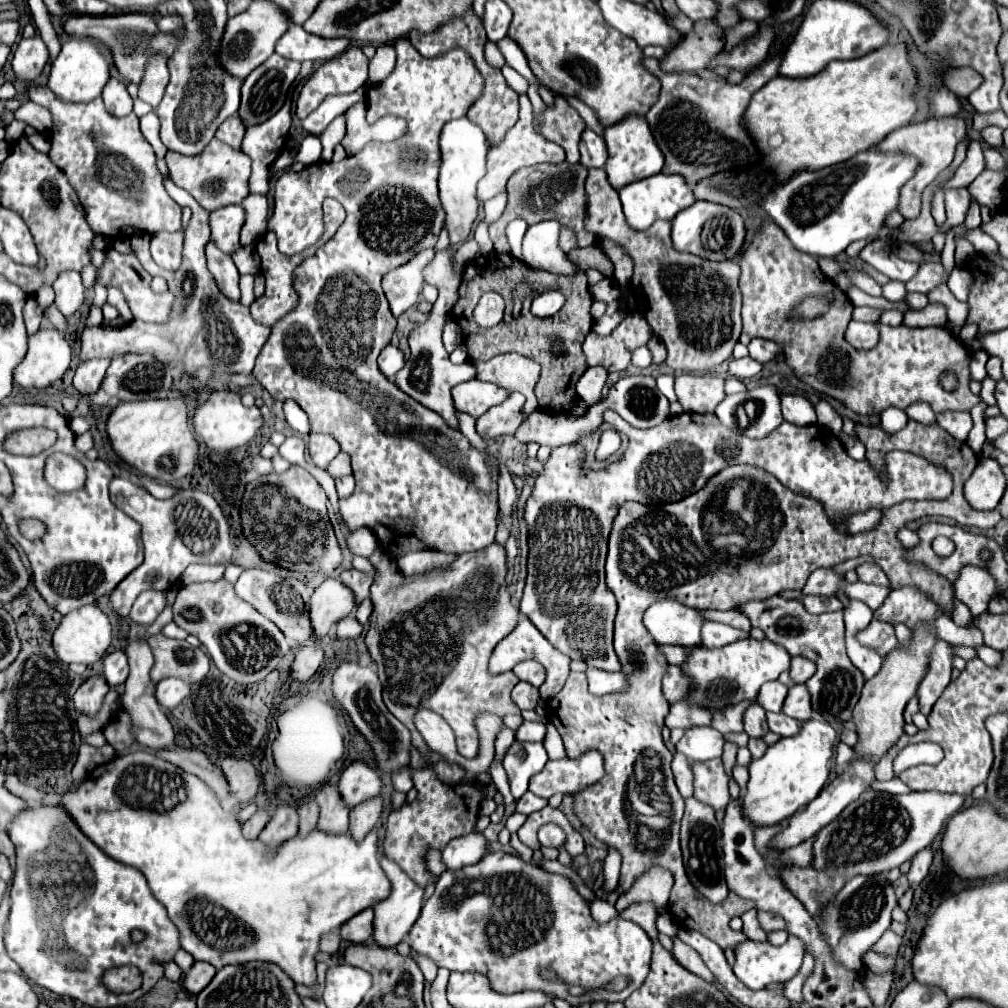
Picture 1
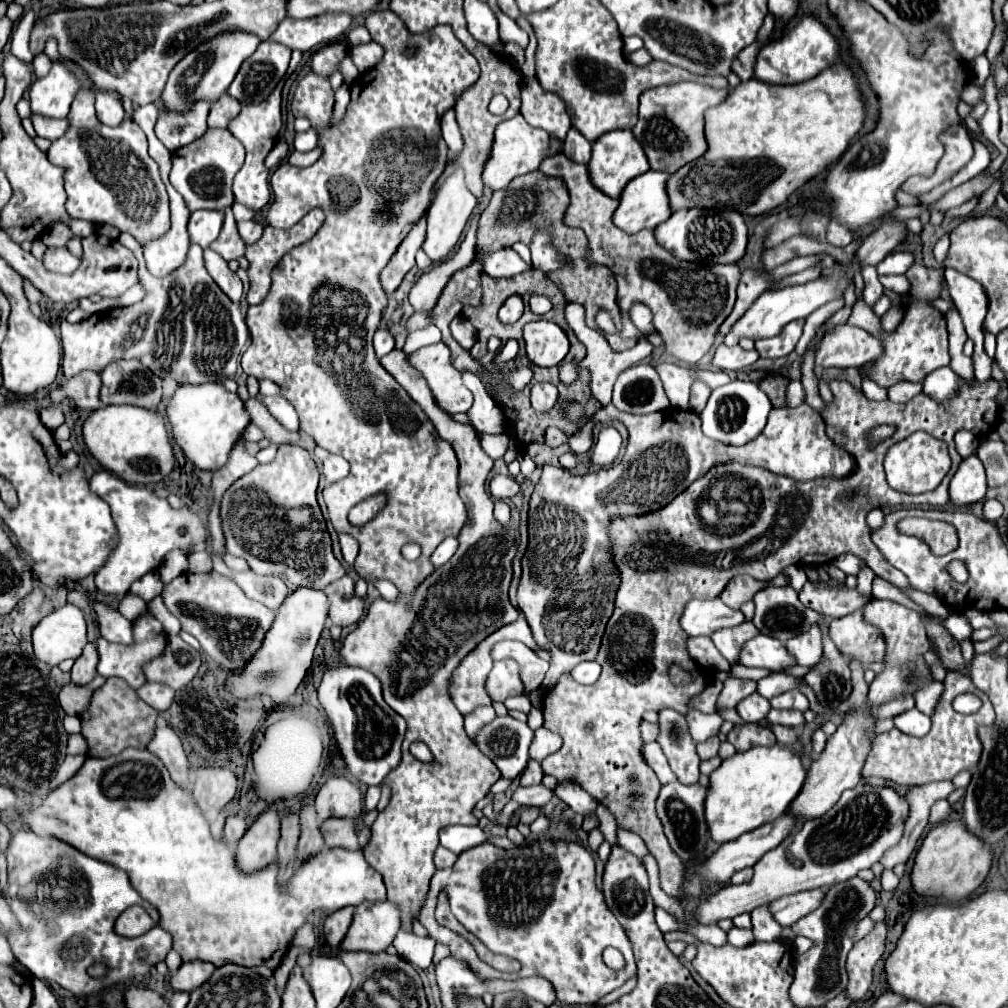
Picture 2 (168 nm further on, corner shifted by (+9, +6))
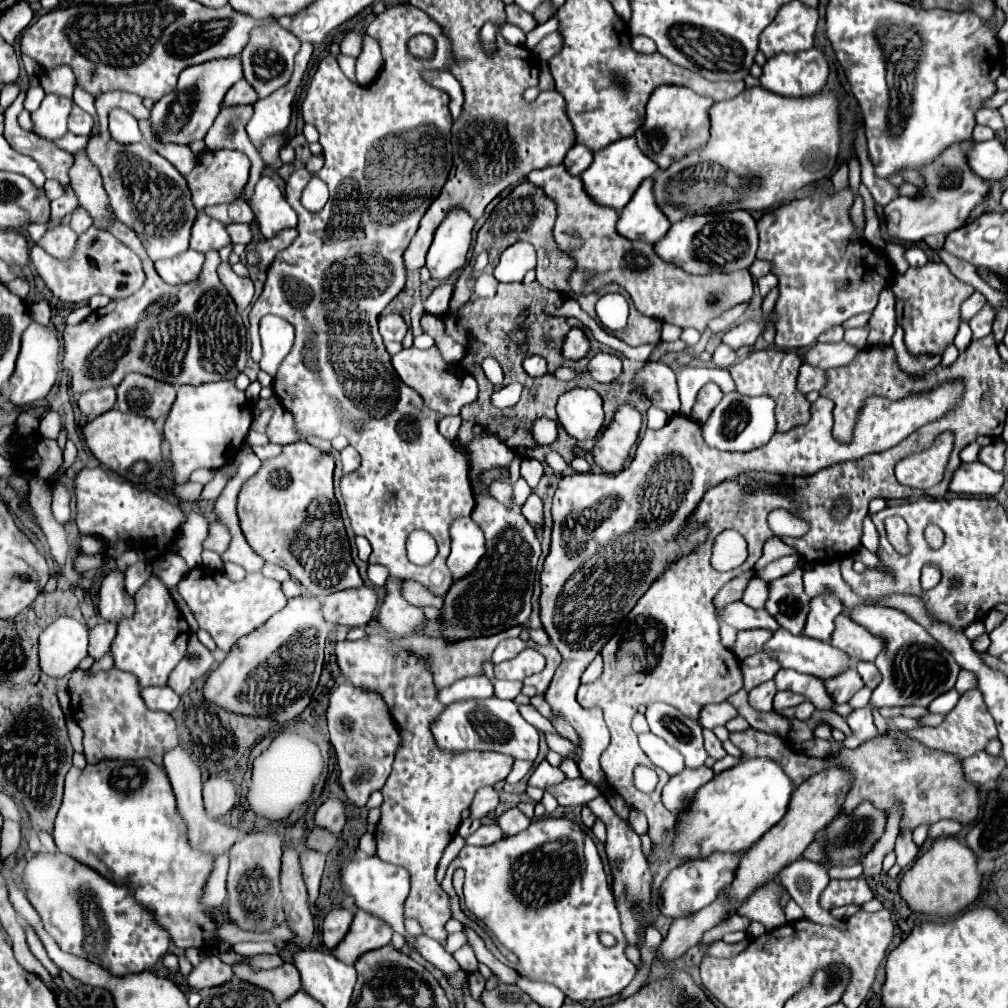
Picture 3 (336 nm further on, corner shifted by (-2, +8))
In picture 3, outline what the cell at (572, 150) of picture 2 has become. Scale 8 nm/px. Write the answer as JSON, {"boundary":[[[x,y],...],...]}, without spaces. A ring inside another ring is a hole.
{"boundary":[[[576,144],[576,146],[572,146],[570,150],[568,150],[568,154],[566,154],[566,158],[564,158],[564,166],[566,166],[566,170],[572,174],[572,176],[578,176],[578,174],[582,174],[590,164],[592,164],[592,152],[586,148],[586,146],[582,146],[582,144]]]}

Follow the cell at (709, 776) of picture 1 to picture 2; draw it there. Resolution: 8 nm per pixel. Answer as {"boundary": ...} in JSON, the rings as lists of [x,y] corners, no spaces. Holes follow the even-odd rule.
{"boundary":[[[661,710],[659,712],[659,744],[677,774],[677,780],[683,784],[699,782],[699,756],[687,732],[685,720],[675,710]]]}

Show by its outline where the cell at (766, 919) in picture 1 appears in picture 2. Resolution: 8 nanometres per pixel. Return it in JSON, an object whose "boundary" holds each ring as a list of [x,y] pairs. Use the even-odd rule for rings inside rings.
{"boundary":[[[821,888],[811,890],[811,892],[799,892],[799,894],[791,894],[787,898],[779,898],[775,902],[771,902],[769,912],[773,914],[773,918],[781,926],[791,926],[799,918],[813,912],[819,906],[821,900],[823,900],[823,890]]]}

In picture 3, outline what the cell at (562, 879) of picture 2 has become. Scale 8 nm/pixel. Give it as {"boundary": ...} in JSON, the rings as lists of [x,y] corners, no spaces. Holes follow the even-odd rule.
{"boundary":[[[540,818],[540,820],[534,820],[520,834],[506,836],[496,844],[480,846],[480,848],[464,846],[460,854],[450,862],[446,870],[446,878],[442,882],[442,888],[452,898],[454,918],[458,918],[464,924],[466,914],[460,910],[458,896],[452,888],[452,872],[456,868],[466,870],[464,902],[468,906],[468,912],[476,920],[484,922],[484,926],[508,950],[512,950],[518,956],[518,964],[506,962],[506,958],[500,956],[496,944],[486,944],[488,950],[494,952],[494,956],[500,962],[514,968],[520,976],[526,976],[528,980],[554,984],[574,1002],[602,1000],[602,998],[620,994],[636,976],[634,964],[624,954],[626,938],[620,928],[620,916],[614,906],[614,896],[608,886],[604,866],[598,856],[598,848],[592,842],[592,838],[576,822],[570,822],[566,818]],[[600,930],[614,934],[616,944],[612,948],[606,948],[604,944],[600,944],[598,940]]]}

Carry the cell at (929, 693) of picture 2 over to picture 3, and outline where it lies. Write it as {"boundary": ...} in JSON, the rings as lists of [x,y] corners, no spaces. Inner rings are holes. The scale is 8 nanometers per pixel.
{"boundary":[[[950,690],[950,692],[938,696],[938,700],[932,700],[928,710],[934,714],[948,714],[954,708],[954,704],[958,702],[958,698],[960,698],[960,694],[956,690]]]}

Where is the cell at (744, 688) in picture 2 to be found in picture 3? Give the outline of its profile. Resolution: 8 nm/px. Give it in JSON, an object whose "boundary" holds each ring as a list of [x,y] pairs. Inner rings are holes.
{"boundary":[[[758,652],[754,656],[748,656],[746,660],[742,660],[742,672],[744,672],[744,688],[750,690],[770,678],[774,678],[774,674],[780,670],[782,666],[776,660],[770,660],[770,656],[766,656],[766,652]]]}

